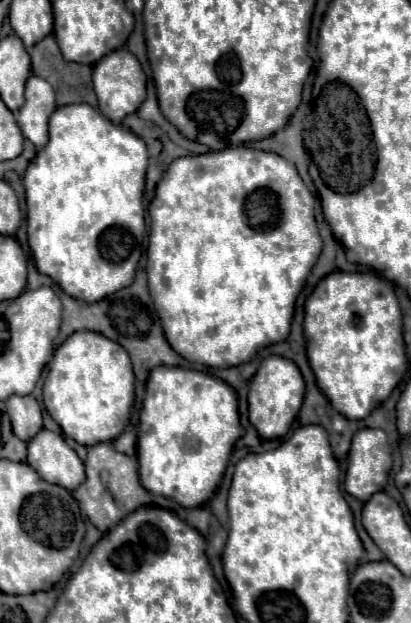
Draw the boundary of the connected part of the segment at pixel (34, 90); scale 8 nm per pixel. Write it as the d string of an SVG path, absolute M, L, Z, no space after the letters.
M32 75L26 85L26 103L18 111L18 125L26 139L38 149L48 143L48 119L56 109L56 97L50 83L38 75Z

